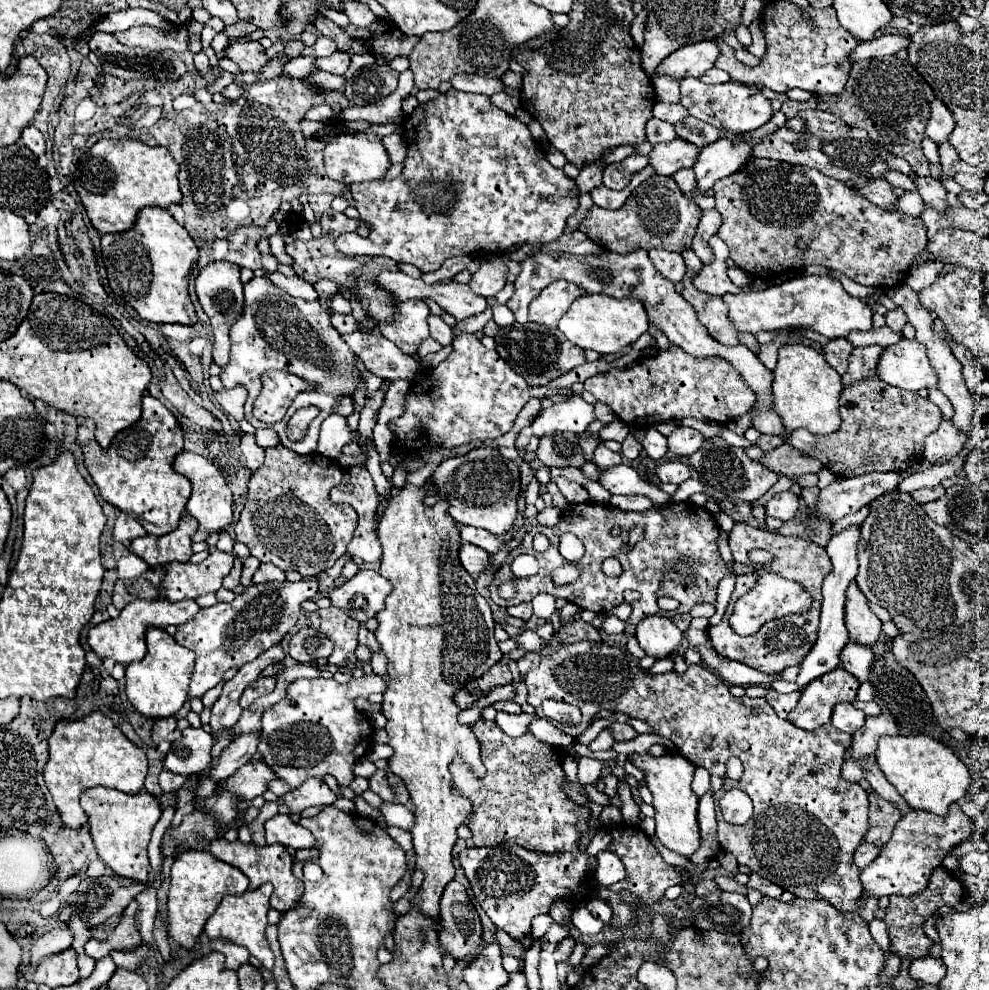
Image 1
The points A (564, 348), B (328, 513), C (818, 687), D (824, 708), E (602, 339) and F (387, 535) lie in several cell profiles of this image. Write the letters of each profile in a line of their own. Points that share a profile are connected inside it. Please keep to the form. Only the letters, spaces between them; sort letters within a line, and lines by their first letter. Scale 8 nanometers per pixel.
A
B
C D
E
F

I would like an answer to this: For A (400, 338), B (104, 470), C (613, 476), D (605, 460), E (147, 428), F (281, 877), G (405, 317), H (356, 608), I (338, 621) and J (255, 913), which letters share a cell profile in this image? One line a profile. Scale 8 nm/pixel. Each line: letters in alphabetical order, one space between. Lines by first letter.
A G
B E
C
D
F
H
I
J

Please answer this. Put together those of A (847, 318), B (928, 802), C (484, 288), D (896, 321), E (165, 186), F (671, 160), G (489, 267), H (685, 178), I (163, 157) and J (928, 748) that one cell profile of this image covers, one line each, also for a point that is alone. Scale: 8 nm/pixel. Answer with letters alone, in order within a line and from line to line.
A
B J
C G
D
E I
F
H

